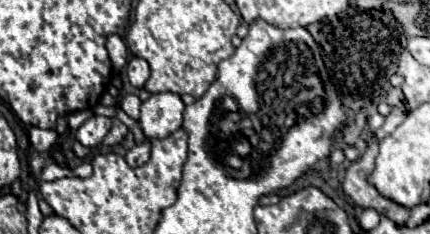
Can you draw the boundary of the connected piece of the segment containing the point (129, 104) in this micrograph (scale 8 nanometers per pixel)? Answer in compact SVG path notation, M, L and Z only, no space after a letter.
M125 94L123 100L121 100L121 108L127 116L131 116L133 120L139 118L139 106L141 106L141 100L135 96L135 94Z

